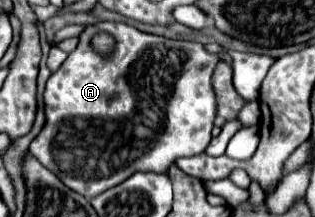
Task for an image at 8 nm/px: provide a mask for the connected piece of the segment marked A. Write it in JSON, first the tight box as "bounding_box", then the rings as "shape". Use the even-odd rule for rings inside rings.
{"bounding_box":[29,21,219,199],"shape":[[[101,21],[87,25],[79,35],[77,49],[69,53],[67,61],[47,81],[47,123],[33,139],[29,151],[85,199],[97,197],[137,171],[167,173],[179,157],[205,153],[211,141],[217,113],[211,73],[217,61],[219,55],[205,51],[201,43],[147,35],[127,23]],[[99,31],[111,33],[117,41],[113,55],[107,59],[91,49],[91,37]],[[155,45],[159,45],[159,53],[149,55],[147,49]],[[141,61],[145,61],[145,67]],[[149,65],[159,65],[159,111],[155,119],[147,115],[149,111],[141,111],[141,99],[133,83],[135,71],[141,69],[143,73]]]}

